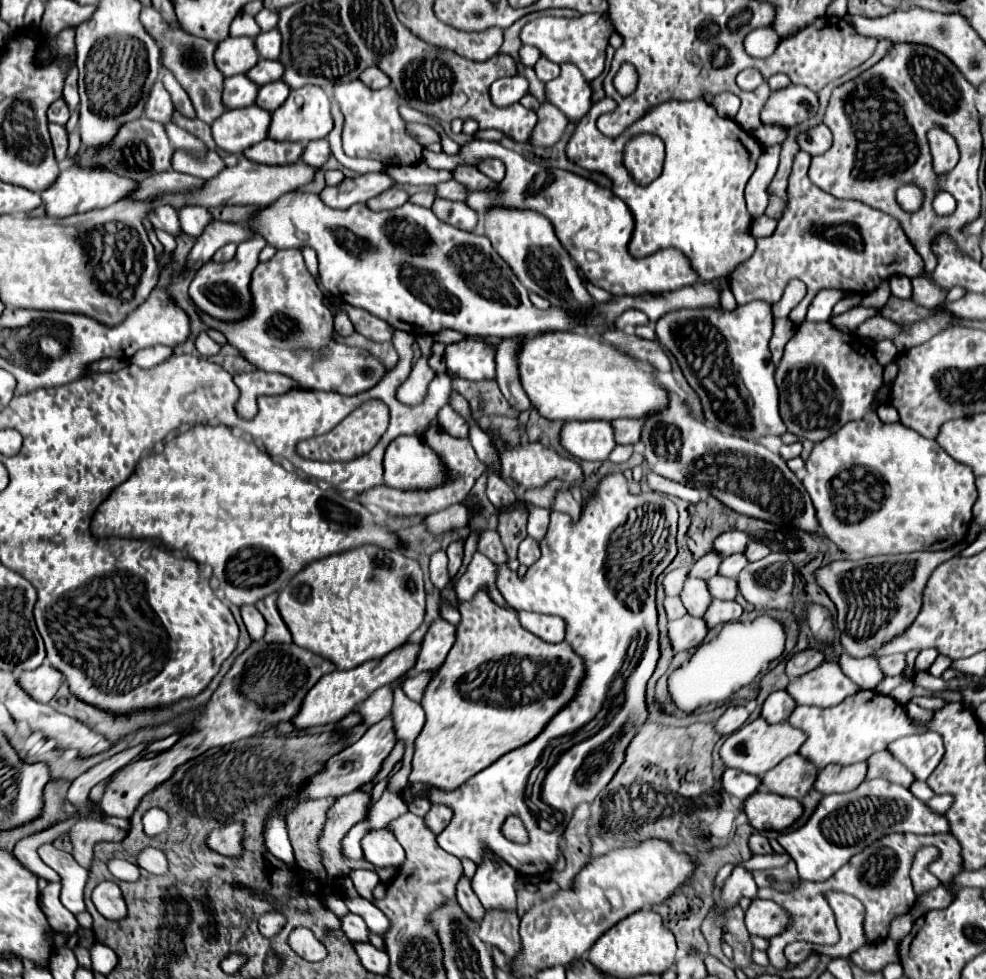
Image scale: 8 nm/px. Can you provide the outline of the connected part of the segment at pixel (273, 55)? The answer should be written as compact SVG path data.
M278 28L270 30L270 32L262 32L256 36L256 50L260 54L260 58L268 58L268 60L278 60L280 56L280 32Z

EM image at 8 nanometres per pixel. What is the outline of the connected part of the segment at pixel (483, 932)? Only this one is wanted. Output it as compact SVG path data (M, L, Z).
M486 910L480 922L480 938L498 946L508 958L520 952L518 912L516 910Z

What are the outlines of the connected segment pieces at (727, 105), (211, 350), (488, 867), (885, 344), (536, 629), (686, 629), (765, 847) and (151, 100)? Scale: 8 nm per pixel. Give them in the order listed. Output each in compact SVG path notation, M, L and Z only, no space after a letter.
M722 92L714 96L714 108L718 110L720 116L724 118L734 118L738 108L740 108L740 98L732 92Z
M206 332L200 334L198 340L196 340L196 350L198 350L202 356L214 356L214 354L220 352L220 348L222 348L222 346L216 344Z
M490 850L484 854L484 862L476 868L472 890L484 908L516 908L514 880L516 870L512 870L512 866L508 866L502 858L496 858Z
M890 340L878 342L874 349L874 356L880 362L880 366L888 366L894 360L896 354L898 354L898 350L896 350L896 346Z
M518 612L518 618L526 630L544 638L544 642L558 644L564 640L564 622L556 616L542 616L534 612Z
M686 614L678 620L668 622L668 638L674 652L682 652L698 646L706 634L708 634L708 628L702 618L694 618Z
M758 832L750 836L750 850L752 850L752 854L770 854L772 852L768 838L764 834L758 834Z
M158 80L156 86L152 88L150 96L148 96L148 102L146 102L146 118L150 120L156 120L156 122L162 122L162 124L168 124L172 122L172 114L176 110L172 110L172 100L170 100L170 94L166 92L166 88L162 86L162 82Z

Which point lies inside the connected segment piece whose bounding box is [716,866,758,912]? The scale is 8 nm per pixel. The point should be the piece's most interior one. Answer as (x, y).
(740, 884)

